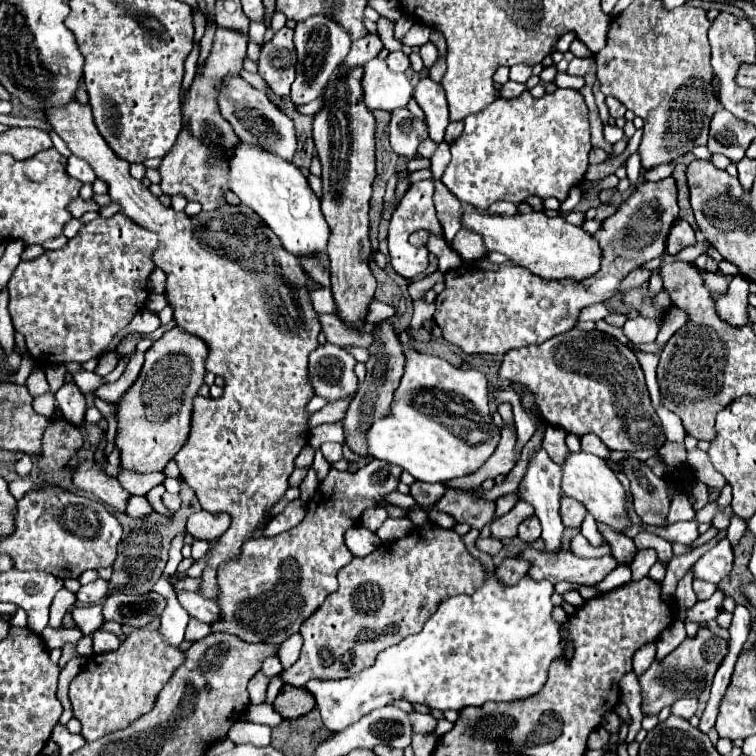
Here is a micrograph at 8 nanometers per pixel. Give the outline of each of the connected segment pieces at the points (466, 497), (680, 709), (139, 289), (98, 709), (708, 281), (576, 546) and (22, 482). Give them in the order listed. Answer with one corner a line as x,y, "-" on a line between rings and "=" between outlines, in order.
447,490
433,508
425,508
423,512
445,512
453,516
457,522
467,522
471,528
481,530
495,516
495,502
479,500
465,490
=
681,698
671,706
671,714
689,720
697,710
697,698
=
115,214
113,218
101,218
97,216
93,222
89,224
83,224
83,228
79,230
79,234
75,238
71,238
71,242
61,248
61,250
49,250
45,254
41,254
39,258
35,260
29,260
29,262
21,262
11,280
9,280
9,314
11,314
11,320
13,320
13,328
17,332
21,332
25,336
25,342
27,342
27,350
29,354
41,362
41,364
65,364
65,362
87,362
91,358
97,358
99,354
103,354
103,350
115,340
115,336
119,336
119,332
133,320
133,316
143,308
149,292
147,292
147,278
149,274
153,272
155,264
151,260
151,254
155,252
155,246
157,244
157,236
141,226
137,226
133,220
129,220
125,214
=
135,628
117,650
93,654
69,686
73,714
83,724
81,734
85,740
93,742
151,712
155,696
181,662
183,652
177,646
169,646
157,632
143,628
=
699,272
703,284
709,288
709,292
713,296
723,296
723,292
727,292
727,282
729,278
719,274
719,272
=
579,532
575,538
571,538
569,550
571,550
575,556
579,556
579,558
603,558
603,556
613,556
613,554
611,554
611,546
609,546
607,540
603,540
601,546
591,546
581,532
=
18,477
8,484
9,492
16,500
21,499
26,492
33,488
39,488
39,484
32,482
28,478

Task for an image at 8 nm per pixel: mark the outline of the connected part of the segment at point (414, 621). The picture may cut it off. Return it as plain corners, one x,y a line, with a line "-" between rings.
421,526
415,528
407,538
381,544
375,552
365,558
353,558
341,572
339,572
339,590
333,592
323,606
311,614
303,626
303,648
299,660
291,668
283,670
279,678
283,684
291,686
305,686
311,679
341,680
353,676
367,666
371,666
377,654
389,646
399,644
411,634
421,632
423,624
435,614
437,606
459,594
471,594
483,584
483,566
477,558
473,558
461,542
461,536
453,530
445,530
441,526
429,528

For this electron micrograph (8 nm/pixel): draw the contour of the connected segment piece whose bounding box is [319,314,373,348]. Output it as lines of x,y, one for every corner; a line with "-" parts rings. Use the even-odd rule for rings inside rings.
319,314
321,332
327,336
327,342
337,346
363,346
371,344
371,334
367,330
355,330
341,322
335,314

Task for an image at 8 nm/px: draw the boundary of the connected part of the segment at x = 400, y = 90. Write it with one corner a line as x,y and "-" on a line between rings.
373,58
365,64
363,74
363,102
367,108
395,110
407,108
413,98
413,86
405,74
395,74
379,58

